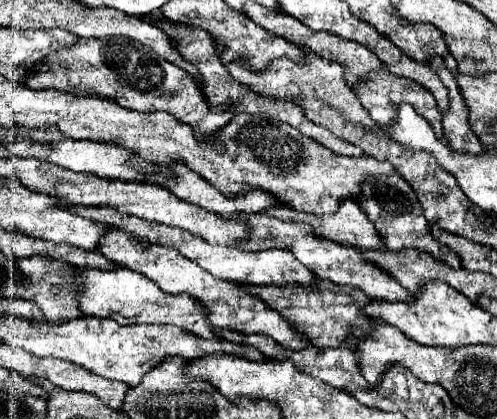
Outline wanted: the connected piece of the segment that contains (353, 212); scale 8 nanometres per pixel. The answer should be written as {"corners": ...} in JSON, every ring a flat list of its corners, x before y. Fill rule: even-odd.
{"corners":[[343,199,341,207,333,213,333,215,305,215,303,211,293,211,291,207,269,207,269,211,263,211,269,217,277,217,281,221,293,221,293,223,307,223,313,229,317,229,317,235,331,239,335,243,341,245,359,245,365,249,375,249,375,251,383,251,385,245,381,241,381,237,375,231,375,225,367,219,367,215,359,209,357,203,353,203,353,199]]}

